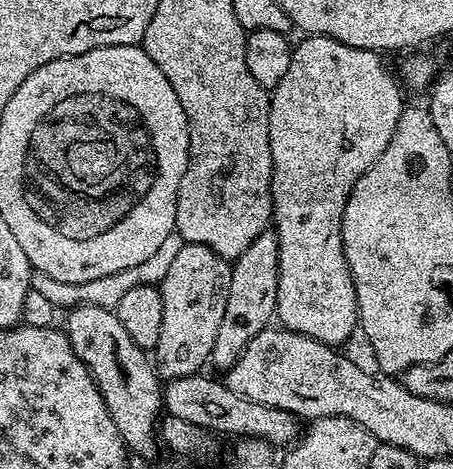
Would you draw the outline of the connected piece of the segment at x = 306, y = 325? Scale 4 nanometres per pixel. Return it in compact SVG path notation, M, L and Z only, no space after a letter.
M305 35L300 38L301 42L293 45L291 63L283 74L283 79L271 91L269 98L269 138L271 139L271 159L273 160L273 178L271 179L271 199L273 200L272 228L279 239L279 295L277 296L276 320L282 326L296 333L307 335L324 345L341 347L341 344L352 335L353 329L358 328L357 320L357 296L355 295L355 283L351 279L349 264L343 251L343 235L341 224L343 223L343 211L347 207L347 199L359 183L362 175L368 171L387 151L387 143L391 143L391 135L395 135L395 127L399 123L401 113L407 108L407 101L401 94L402 82L398 74L393 73L385 66L385 61L380 52L375 49L360 49L359 47L347 47L347 43L339 43L339 39L330 37L318 37L316 35Z

